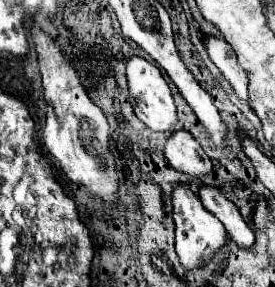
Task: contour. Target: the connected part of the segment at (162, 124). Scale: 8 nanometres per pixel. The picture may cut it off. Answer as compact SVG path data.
M134 56L128 60L126 76L128 76L128 88L130 88L130 98L132 98L136 116L150 130L162 130L162 132L178 130L178 112L176 112L176 104L172 98L172 90L170 90L168 82L162 78L160 70L154 64L150 64L148 60Z

